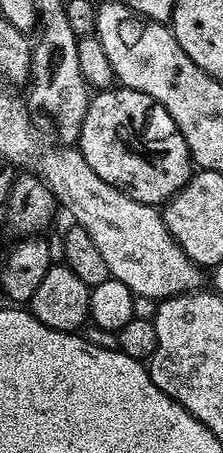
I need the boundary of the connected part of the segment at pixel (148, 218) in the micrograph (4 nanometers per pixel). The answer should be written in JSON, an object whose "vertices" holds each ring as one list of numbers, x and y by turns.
{"vertices":[[57,146,39,153,36,174,55,200,70,210,74,218,71,220,86,230,92,241,96,241,96,249,100,249,113,278,123,282,135,296,143,295,153,301,203,286,203,268,178,248,157,206,136,201,131,195,96,177,77,146]]}

